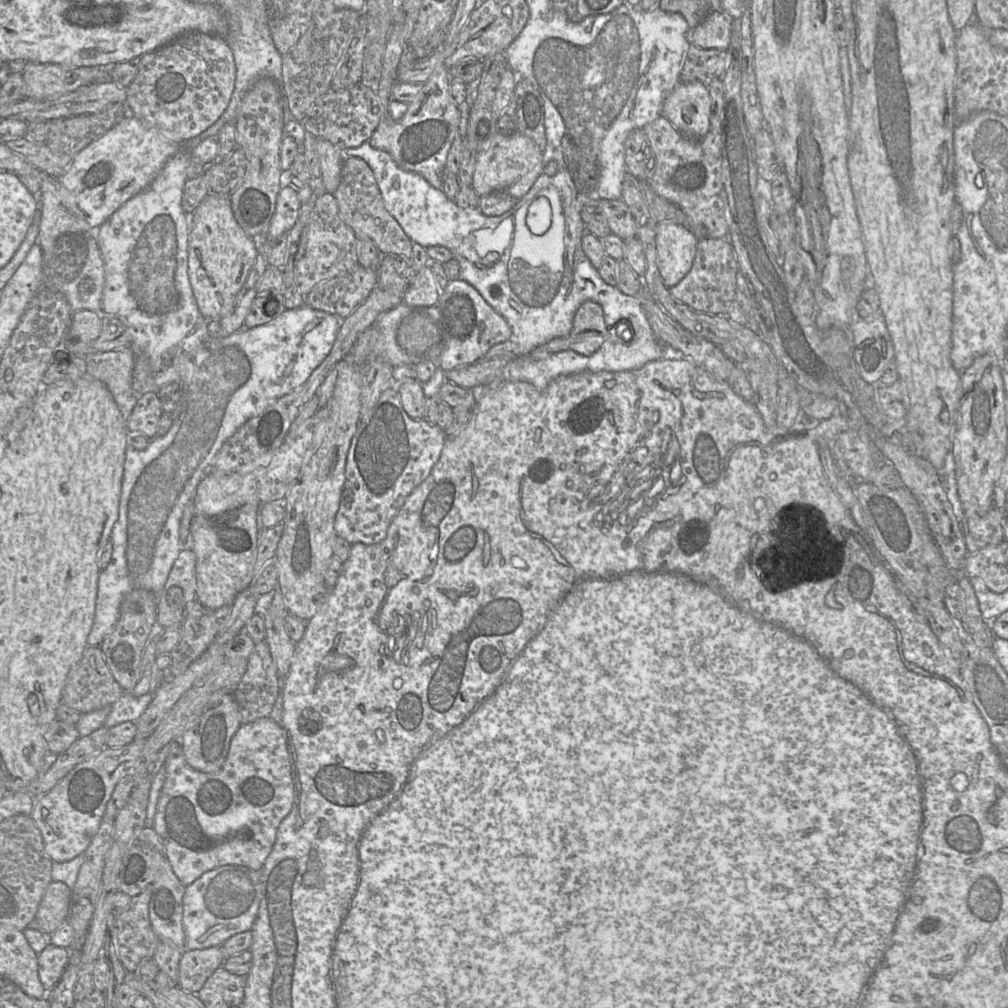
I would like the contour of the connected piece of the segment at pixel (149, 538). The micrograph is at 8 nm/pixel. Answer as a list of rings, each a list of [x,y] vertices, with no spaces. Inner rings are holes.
[[[203,131],[196,137],[184,142],[180,149],[166,162],[160,173],[153,182],[143,191],[131,197],[122,204],[103,224],[98,227],[98,246],[104,263],[104,289],[102,295],[101,314],[110,314],[123,318],[130,327],[131,349],[135,356],[145,357],[150,365],[154,390],[172,382],[177,382],[182,388],[182,399],[185,400],[185,412],[181,417],[173,421],[169,431],[160,437],[150,438],[148,446],[144,450],[136,450],[131,446],[126,447],[125,461],[123,467],[121,496],[119,514],[113,525],[110,541],[112,542],[112,555],[107,567],[99,572],[97,584],[97,596],[95,602],[94,622],[87,637],[87,645],[100,646],[103,640],[112,633],[120,615],[120,605],[126,594],[135,589],[145,589],[159,595],[164,588],[170,570],[182,550],[179,531],[183,511],[187,503],[194,498],[196,489],[202,478],[211,471],[212,463],[223,444],[250,418],[259,415],[269,405],[279,398],[294,391],[303,385],[312,372],[329,355],[337,334],[342,324],[342,318],[324,311],[315,310],[306,304],[299,308],[285,309],[284,312],[273,321],[254,328],[243,328],[228,337],[212,338],[208,333],[208,320],[201,314],[194,297],[187,272],[188,239],[190,229],[190,215],[182,208],[181,200],[183,187],[186,179],[186,168],[191,159],[192,149],[202,140],[212,137]]]

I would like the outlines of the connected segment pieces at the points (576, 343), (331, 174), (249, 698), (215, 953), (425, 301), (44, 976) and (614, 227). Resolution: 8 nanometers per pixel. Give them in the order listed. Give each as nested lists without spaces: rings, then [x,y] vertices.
[[[585,301],[575,313],[570,333],[534,348],[529,357],[539,361],[566,349],[581,355],[590,355],[606,340],[607,329],[601,305],[595,301]]]
[[[317,138],[317,152],[320,160],[321,178],[319,184],[334,194],[341,180],[344,152],[328,140]]]
[[[267,642],[255,644],[246,672],[232,693],[241,725],[270,716],[279,692],[279,677]]]
[[[212,946],[205,949],[183,950],[179,969],[177,986],[186,992],[197,994],[207,979],[226,960],[222,946]]]
[[[430,265],[418,271],[412,284],[407,287],[403,302],[409,306],[435,306],[441,291]]]
[[[49,944],[38,954],[38,975],[43,987],[52,991],[61,979],[70,958],[70,950]]]
[[[622,198],[599,200],[601,213],[606,217],[612,233],[626,240],[636,237],[634,218]]]

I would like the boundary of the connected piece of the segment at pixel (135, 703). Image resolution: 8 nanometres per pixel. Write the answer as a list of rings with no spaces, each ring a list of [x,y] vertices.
[[[149,692],[138,697],[130,693],[124,693],[112,705],[110,714],[106,718],[103,726],[110,729],[126,721],[138,721],[152,702],[153,697],[154,692]]]

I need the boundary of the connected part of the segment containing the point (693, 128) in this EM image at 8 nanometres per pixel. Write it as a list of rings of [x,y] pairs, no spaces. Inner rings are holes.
[[[679,83],[665,99],[664,115],[685,136],[701,140],[711,129],[711,97],[707,85]]]

